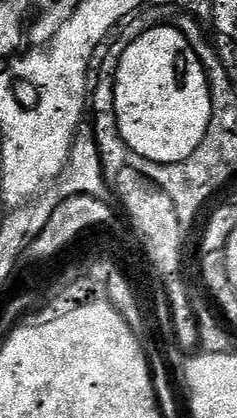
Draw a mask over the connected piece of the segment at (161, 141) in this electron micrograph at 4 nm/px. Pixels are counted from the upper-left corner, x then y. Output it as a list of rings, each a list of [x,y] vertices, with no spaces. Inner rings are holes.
[[[152,26],[144,34],[134,36],[133,39],[121,49],[121,52],[117,57],[117,60],[119,59],[118,69],[113,69],[112,72],[114,77],[114,113],[118,119],[119,134],[130,148],[131,153],[133,153],[135,157],[143,156],[144,161],[151,164],[176,164],[190,159],[190,156],[196,148],[200,146],[201,140],[205,136],[205,131],[208,130],[209,119],[212,116],[212,98],[209,97],[209,84],[206,81],[200,58],[193,52],[193,48],[185,40],[184,34],[173,26],[167,26],[167,28]]]

